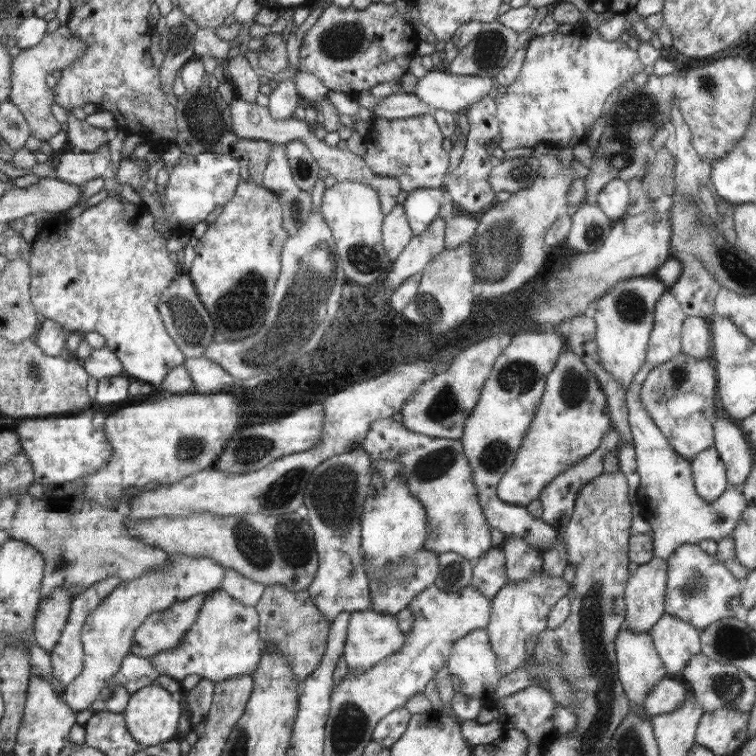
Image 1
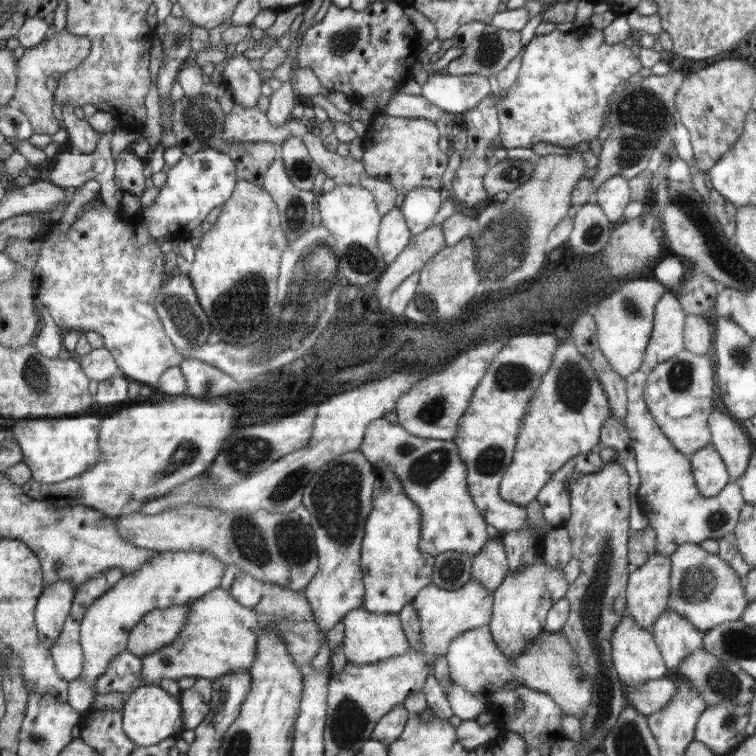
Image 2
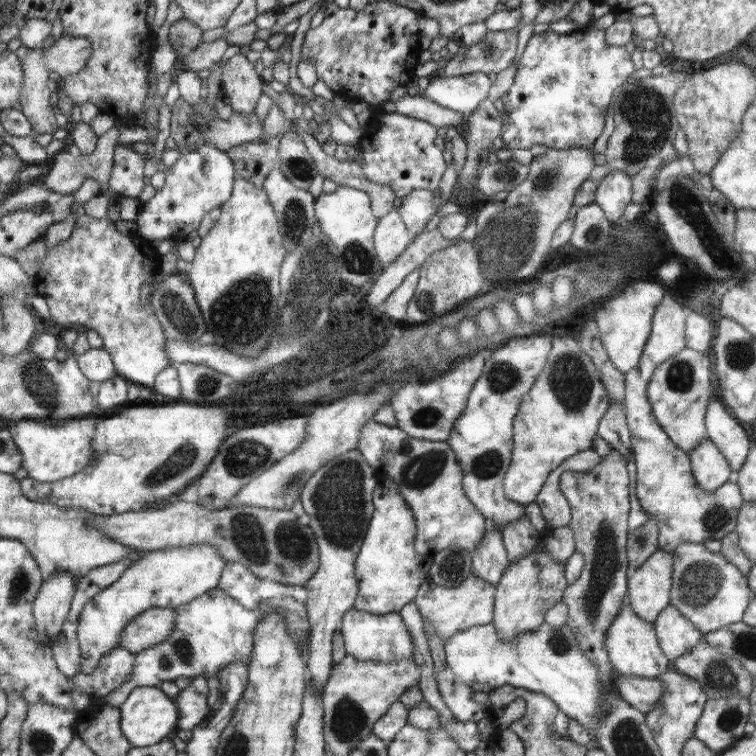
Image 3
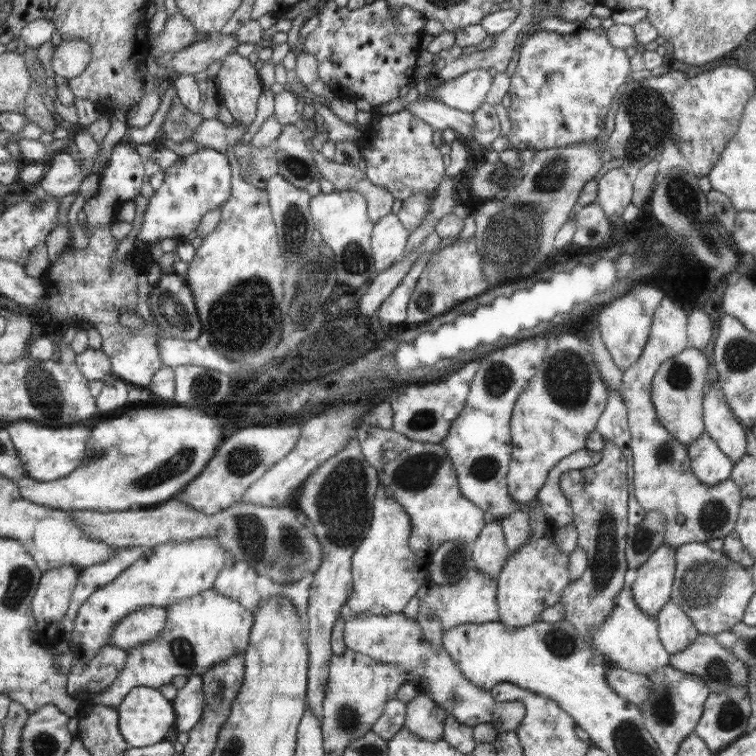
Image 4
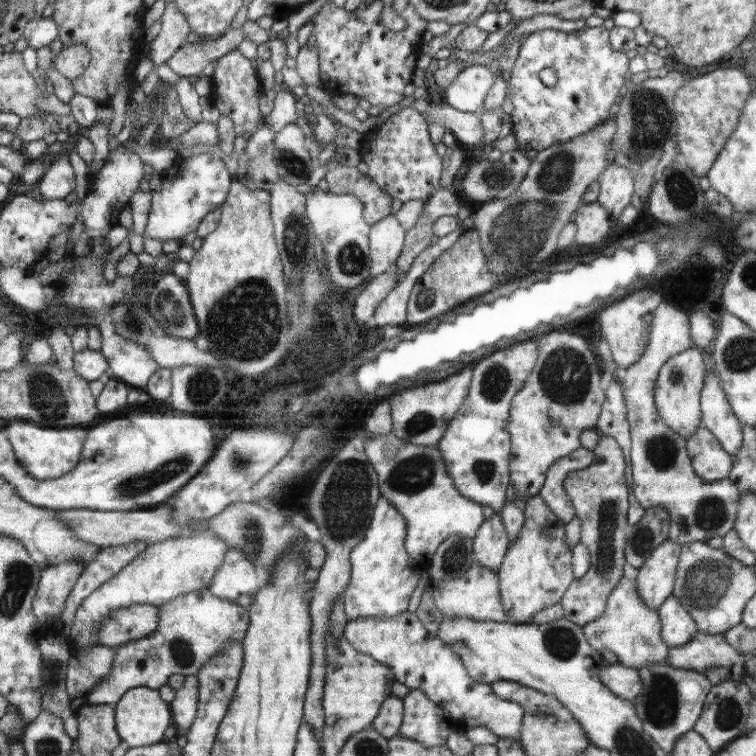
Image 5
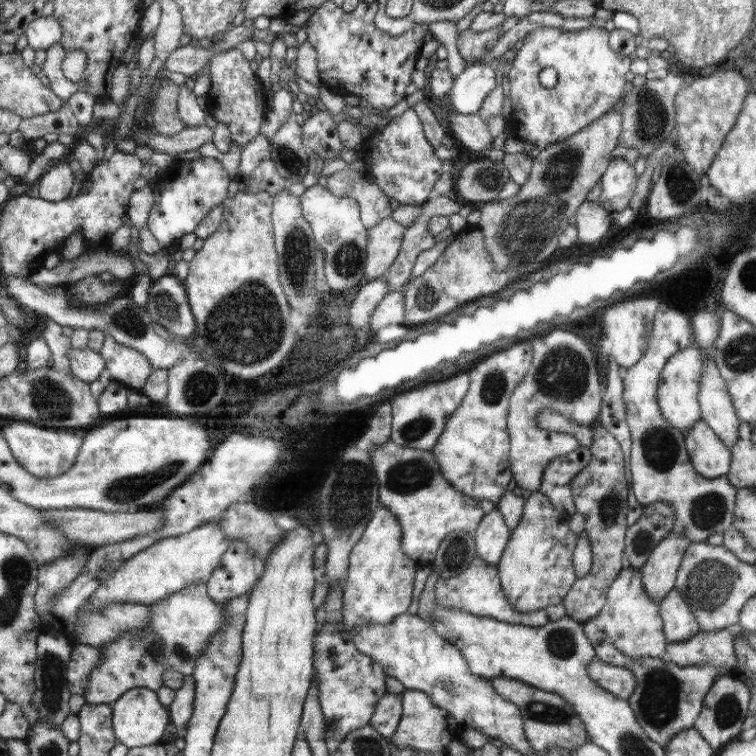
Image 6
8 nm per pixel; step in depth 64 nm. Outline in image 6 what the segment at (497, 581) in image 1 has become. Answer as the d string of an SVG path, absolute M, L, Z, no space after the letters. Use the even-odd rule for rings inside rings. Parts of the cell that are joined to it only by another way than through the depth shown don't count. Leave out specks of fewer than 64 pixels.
M495 508L493 512L485 514L483 520L479 522L477 530L473 532L475 536L475 556L483 558L489 564L499 564L503 550L511 538L511 528L505 524L505 518L501 512Z

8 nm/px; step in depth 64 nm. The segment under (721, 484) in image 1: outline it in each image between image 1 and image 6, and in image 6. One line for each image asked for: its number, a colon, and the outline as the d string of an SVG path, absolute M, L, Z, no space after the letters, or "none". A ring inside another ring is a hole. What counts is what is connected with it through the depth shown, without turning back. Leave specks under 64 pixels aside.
2: M705 446L699 452L687 456L691 464L691 472L695 476L697 488L705 498L715 498L721 494L727 484L733 482L731 474L727 474L727 468L721 460L721 456L715 452L715 446Z
3: M709 438L703 440L703 444L697 444L697 448L687 454L691 460L691 474L703 490L715 492L719 486L733 480L735 474L731 472L727 460Z
4: M703 434L699 440L693 440L687 446L691 460L691 472L707 486L717 486L723 480L731 478L733 462L719 450L719 444Z
5: M699 428L687 438L687 454L693 464L693 472L707 482L729 478L733 468L733 456L729 456L719 440L713 438L707 428Z
6: M703 420L685 432L685 442L695 472L705 478L719 478L729 474L731 450L715 436L715 432L711 432L711 428L707 428Z

